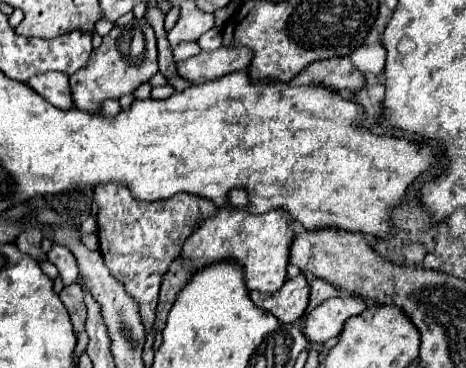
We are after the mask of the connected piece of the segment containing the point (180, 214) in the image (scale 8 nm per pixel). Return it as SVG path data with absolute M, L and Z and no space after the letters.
M118 182L94 188L98 202L98 240L110 274L124 284L124 290L136 300L146 334L152 330L158 304L158 288L168 264L182 252L184 240L200 226L200 222L216 212L216 204L196 194L174 194L166 200L142 202Z

